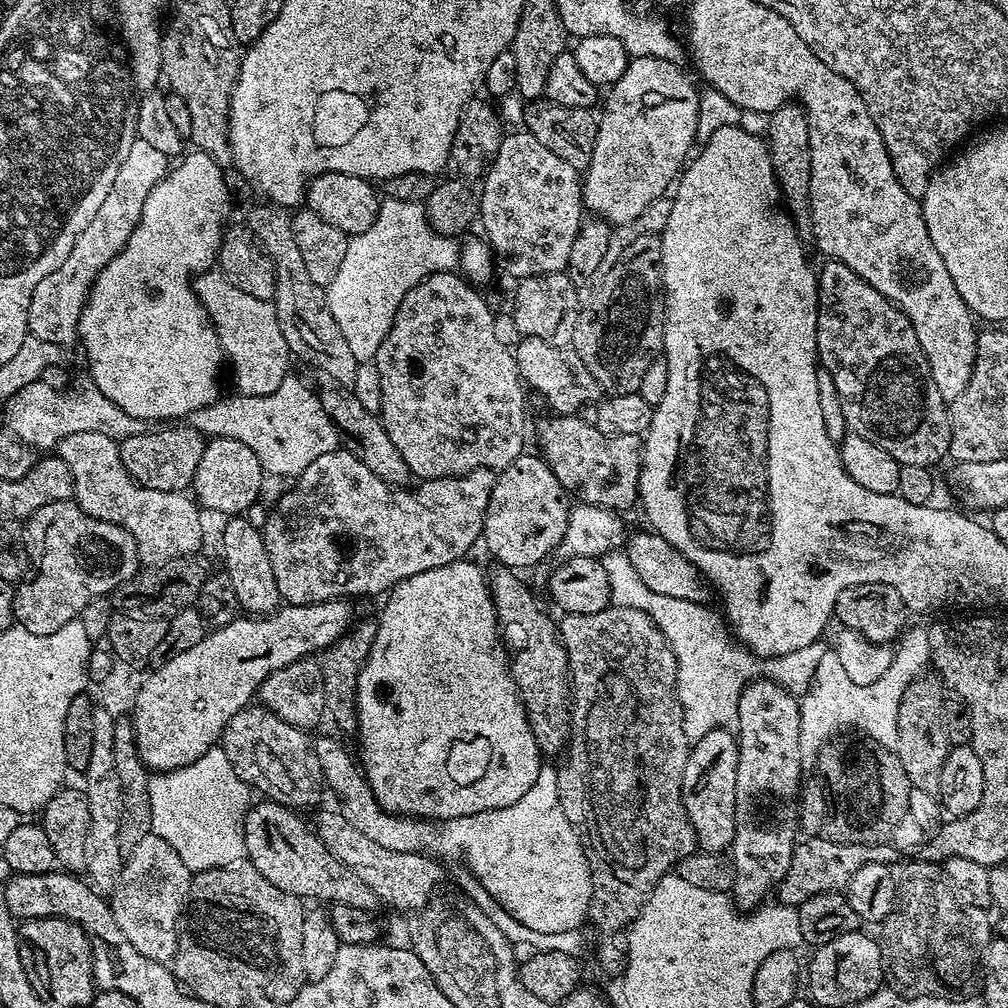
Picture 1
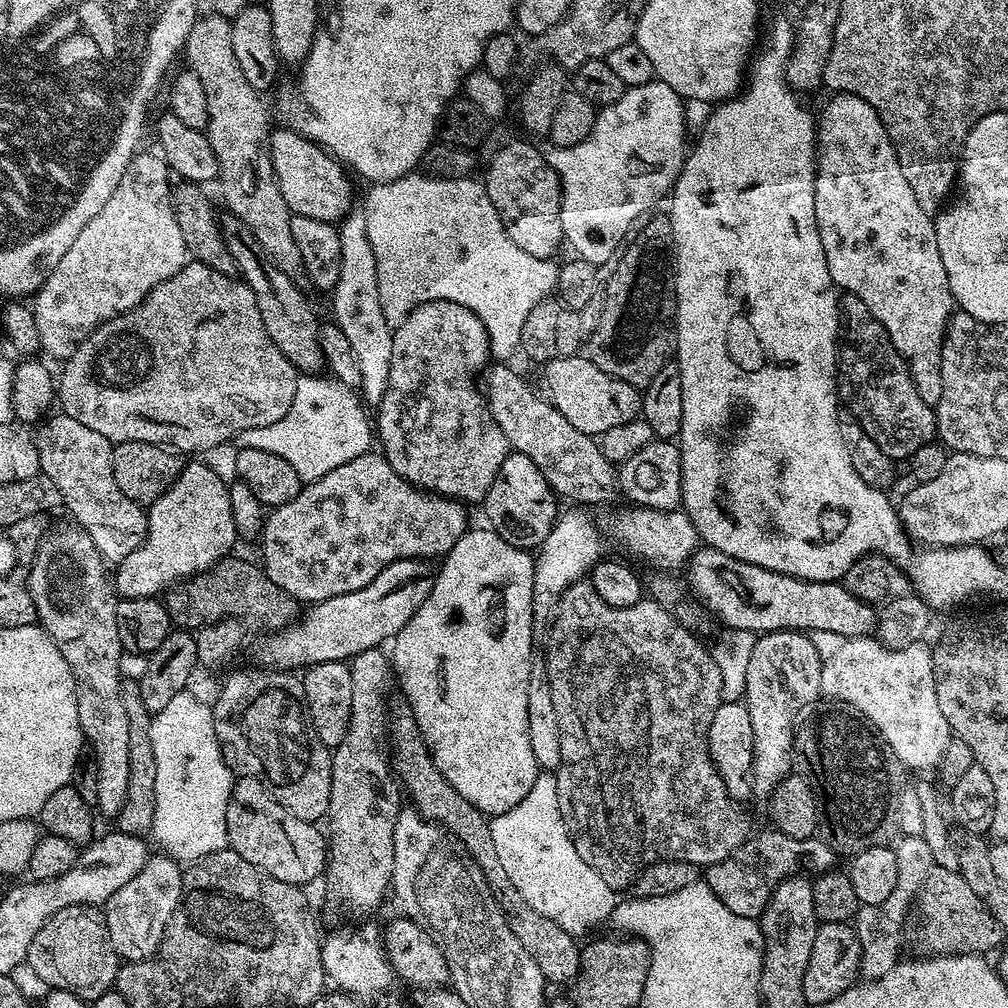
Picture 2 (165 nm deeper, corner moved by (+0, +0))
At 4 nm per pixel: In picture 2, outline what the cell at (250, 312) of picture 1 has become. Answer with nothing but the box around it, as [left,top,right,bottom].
[58,264,298,453]

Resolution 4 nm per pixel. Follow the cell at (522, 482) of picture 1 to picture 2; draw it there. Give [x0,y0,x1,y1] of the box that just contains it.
[482,450,558,549]

